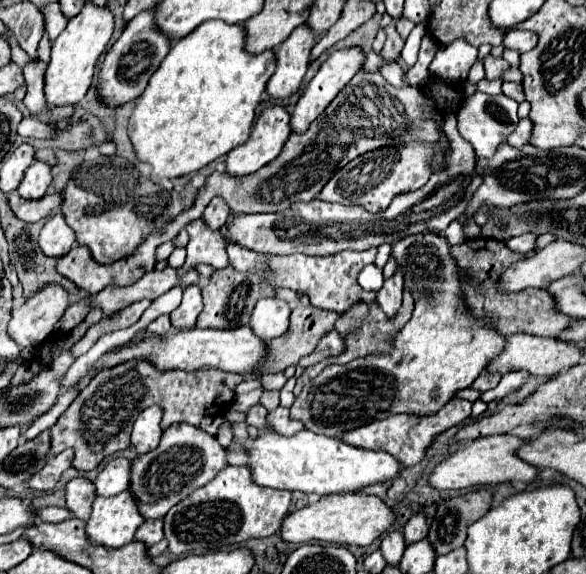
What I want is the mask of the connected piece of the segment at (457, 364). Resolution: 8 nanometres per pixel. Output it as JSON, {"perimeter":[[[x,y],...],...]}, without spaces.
{"perimeter":[[[434,233],[410,235],[392,245],[392,255],[398,261],[404,273],[404,283],[408,283],[406,287],[412,289],[416,301],[410,321],[396,333],[390,353],[360,357],[346,365],[328,365],[316,379],[306,383],[290,407],[292,419],[302,421],[308,431],[340,437],[340,433],[346,433],[348,429],[386,419],[394,413],[434,415],[456,395],[456,391],[472,385],[472,381],[484,371],[484,365],[498,355],[500,349],[504,349],[506,339],[500,337],[490,325],[484,325],[482,321],[476,323],[464,309],[464,299],[458,293],[460,279],[456,275],[456,261],[450,257],[448,249],[446,239]]]}

